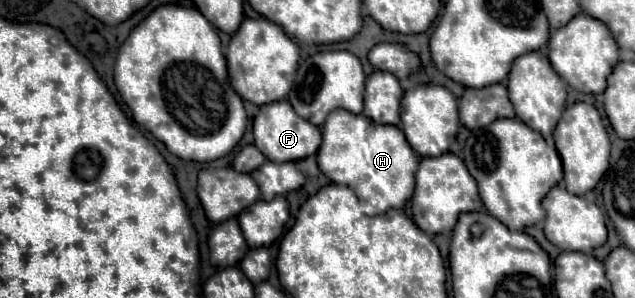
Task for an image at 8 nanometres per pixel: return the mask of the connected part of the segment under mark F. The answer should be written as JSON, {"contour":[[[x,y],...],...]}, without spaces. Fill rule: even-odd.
{"contour":[[[287,99],[259,107],[259,113],[253,121],[253,137],[255,137],[255,147],[269,161],[299,161],[299,159],[305,159],[309,155],[315,155],[319,145],[321,145],[319,127],[315,127],[307,119],[299,117],[291,109]]]}

